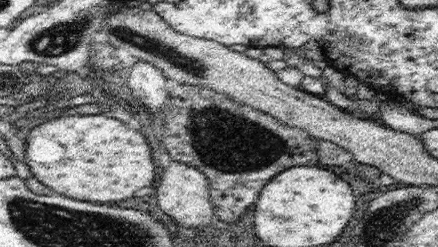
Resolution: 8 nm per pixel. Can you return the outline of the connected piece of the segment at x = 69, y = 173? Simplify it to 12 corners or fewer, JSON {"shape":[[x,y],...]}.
{"shape":[[107,115],[30,127],[24,163],[81,201],[149,187],[145,137]]}

